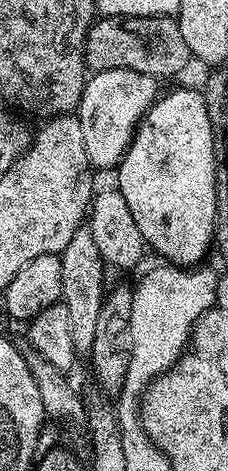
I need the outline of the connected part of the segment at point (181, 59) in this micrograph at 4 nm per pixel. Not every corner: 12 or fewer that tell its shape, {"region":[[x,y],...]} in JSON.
{"region":[[99,16],[92,73],[175,76],[193,60],[175,16]]}

